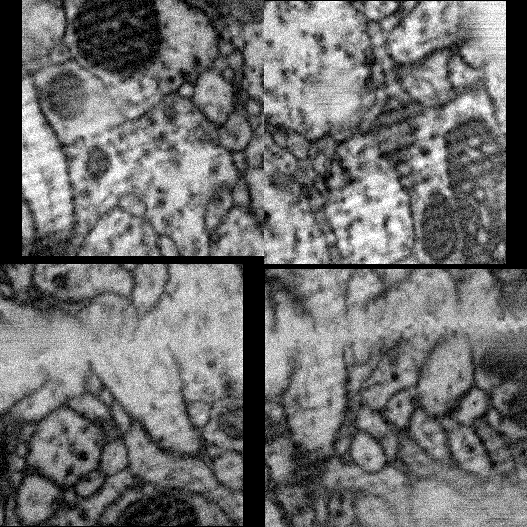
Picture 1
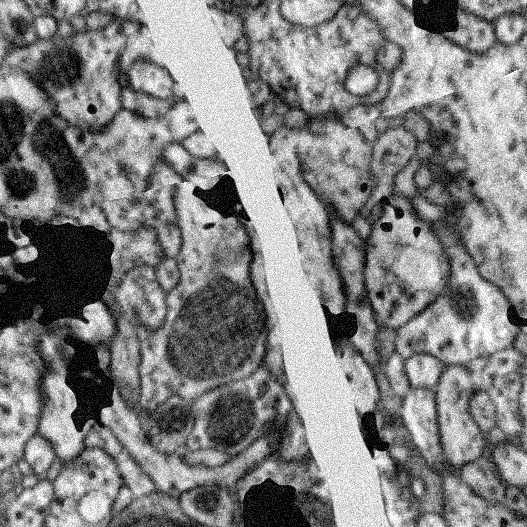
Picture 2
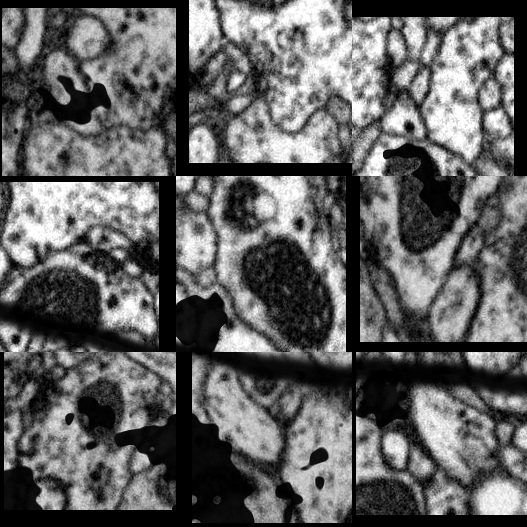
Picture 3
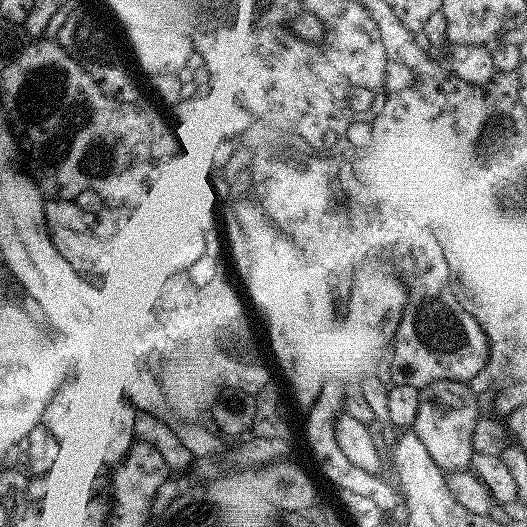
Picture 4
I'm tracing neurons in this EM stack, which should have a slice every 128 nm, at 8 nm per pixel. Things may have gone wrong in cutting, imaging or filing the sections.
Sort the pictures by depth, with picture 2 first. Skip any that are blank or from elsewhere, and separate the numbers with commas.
2, 4, 1, 3

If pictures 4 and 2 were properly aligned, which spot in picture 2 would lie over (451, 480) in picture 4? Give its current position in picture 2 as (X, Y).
(462, 453)

